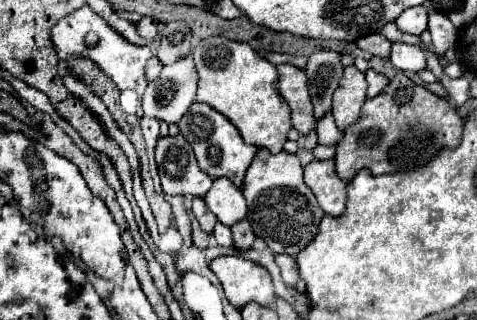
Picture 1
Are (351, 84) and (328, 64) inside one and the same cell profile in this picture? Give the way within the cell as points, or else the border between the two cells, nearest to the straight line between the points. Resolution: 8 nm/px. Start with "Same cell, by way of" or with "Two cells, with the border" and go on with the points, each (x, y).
Two cells, with the border (331, 112), (333, 94), (335, 90), (337, 90), (337, 88), (339, 87), (340, 81), (342, 80), (344, 68)

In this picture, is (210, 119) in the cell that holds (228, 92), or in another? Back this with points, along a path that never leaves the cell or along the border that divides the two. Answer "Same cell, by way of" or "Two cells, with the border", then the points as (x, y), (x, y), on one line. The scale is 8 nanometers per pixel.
Two cells, with the border (196, 101), (209, 105), (223, 116), (226, 116), (226, 119), (229, 119), (230, 123), (233, 123), (233, 126), (241, 133), (241, 138), (244, 141)

